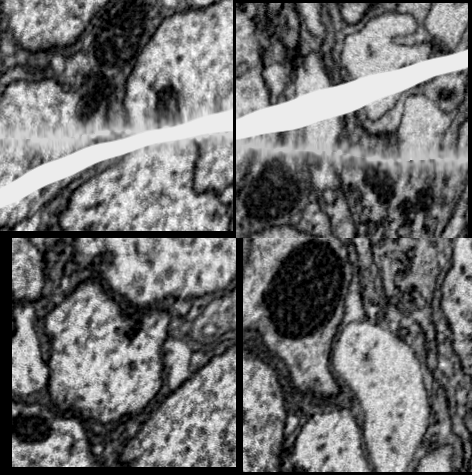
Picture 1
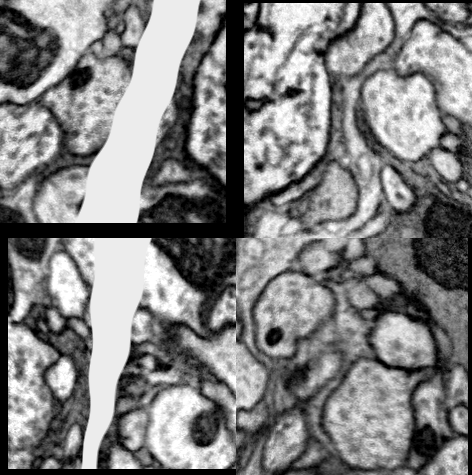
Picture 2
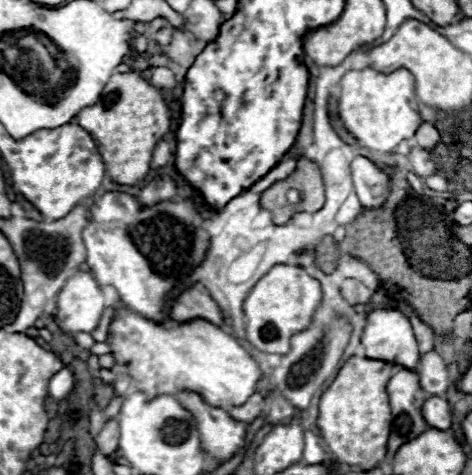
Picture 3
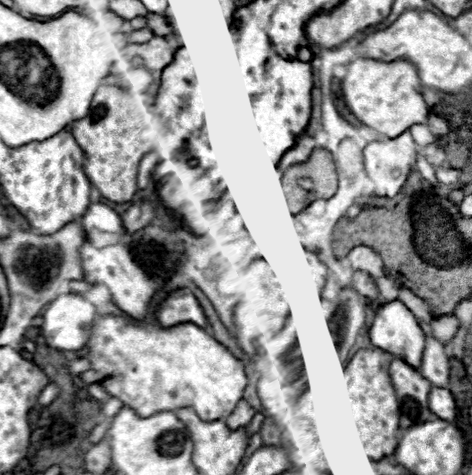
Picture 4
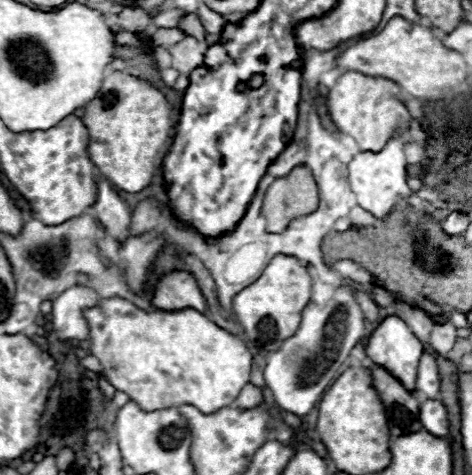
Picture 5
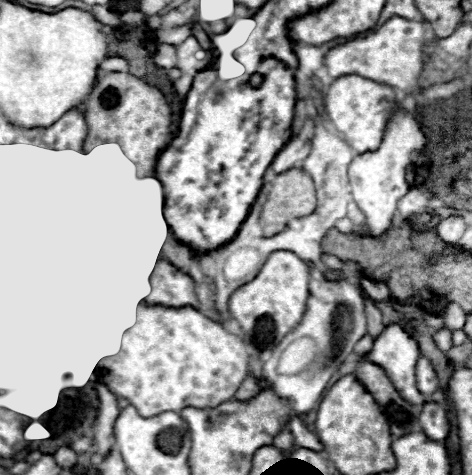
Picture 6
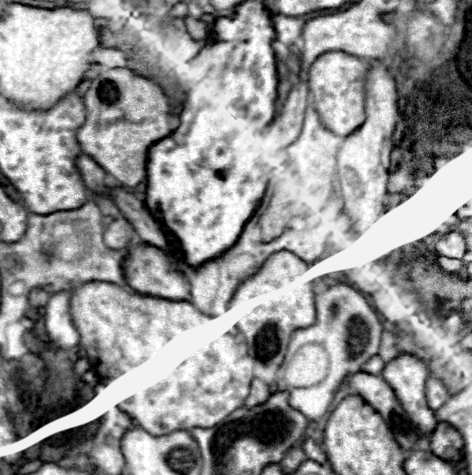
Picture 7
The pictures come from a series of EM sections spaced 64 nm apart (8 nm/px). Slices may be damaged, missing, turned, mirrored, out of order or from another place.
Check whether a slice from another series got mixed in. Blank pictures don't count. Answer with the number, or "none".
1

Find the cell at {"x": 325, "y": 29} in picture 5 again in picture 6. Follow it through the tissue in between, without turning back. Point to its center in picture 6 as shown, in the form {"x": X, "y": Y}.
{"x": 356, "y": 7}

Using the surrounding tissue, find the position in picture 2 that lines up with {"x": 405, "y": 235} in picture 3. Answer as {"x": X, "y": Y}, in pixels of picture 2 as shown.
{"x": 425, "y": 243}

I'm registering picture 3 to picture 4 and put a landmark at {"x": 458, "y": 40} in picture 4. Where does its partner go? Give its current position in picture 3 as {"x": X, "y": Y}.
{"x": 449, "y": 52}

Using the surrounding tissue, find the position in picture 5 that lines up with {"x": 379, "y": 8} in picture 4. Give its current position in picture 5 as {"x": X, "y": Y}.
{"x": 372, "y": 20}

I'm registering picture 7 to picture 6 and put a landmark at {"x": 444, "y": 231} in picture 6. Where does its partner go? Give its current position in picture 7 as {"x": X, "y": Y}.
{"x": 449, "y": 243}

